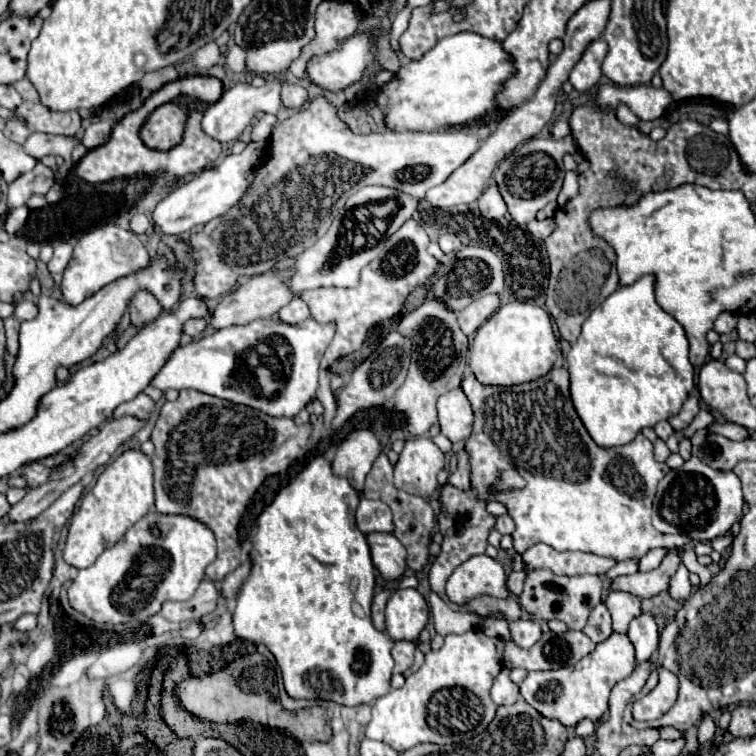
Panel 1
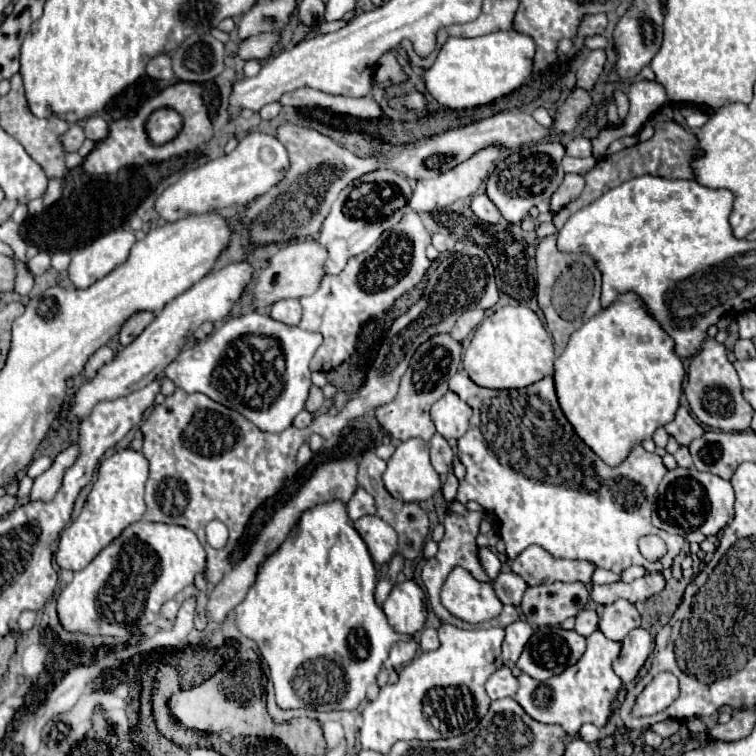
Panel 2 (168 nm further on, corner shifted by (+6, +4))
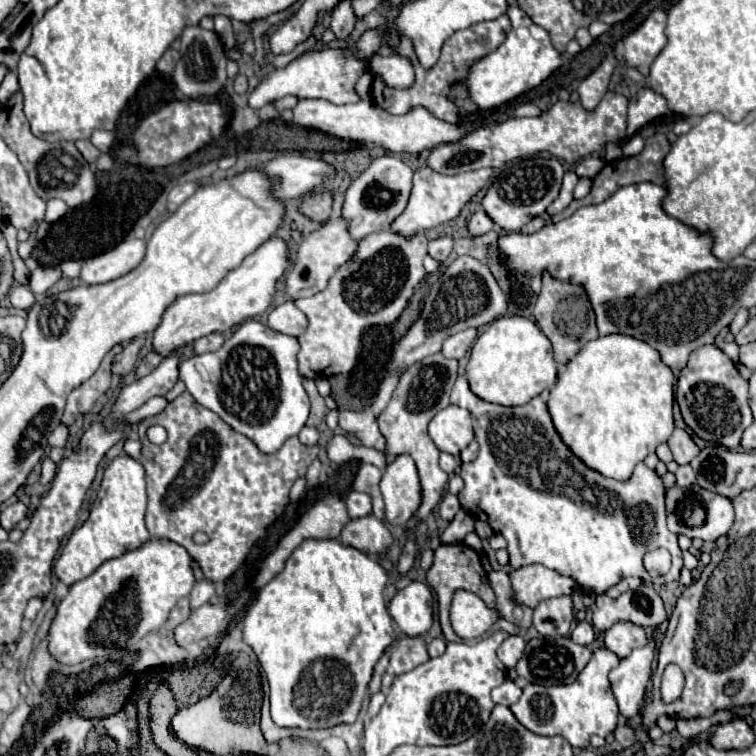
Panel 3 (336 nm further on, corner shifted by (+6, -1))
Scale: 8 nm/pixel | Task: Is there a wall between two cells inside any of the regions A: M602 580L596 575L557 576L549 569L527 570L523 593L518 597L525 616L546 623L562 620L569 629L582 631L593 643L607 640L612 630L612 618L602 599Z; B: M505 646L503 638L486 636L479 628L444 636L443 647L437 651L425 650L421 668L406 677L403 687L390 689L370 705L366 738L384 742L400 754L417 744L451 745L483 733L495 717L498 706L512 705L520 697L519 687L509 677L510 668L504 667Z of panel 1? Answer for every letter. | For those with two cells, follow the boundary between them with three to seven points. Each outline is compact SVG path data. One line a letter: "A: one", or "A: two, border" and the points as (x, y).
A: two, border (600, 603), (588, 614), (582, 630)
B: two, border (504, 667), (493, 679), (489, 691), (492, 701), (497, 706)

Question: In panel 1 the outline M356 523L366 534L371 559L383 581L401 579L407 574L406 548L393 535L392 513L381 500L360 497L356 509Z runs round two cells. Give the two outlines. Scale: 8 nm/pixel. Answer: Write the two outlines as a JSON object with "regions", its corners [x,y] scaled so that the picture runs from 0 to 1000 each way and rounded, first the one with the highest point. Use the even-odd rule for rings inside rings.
{"regions":[[[[478,656],[471,673],[471,692],[475,702],[484,708],[491,708],[491,704],[520,705],[517,675],[504,661]]],[[[491,704],[484,712],[501,765],[507,762],[507,769],[519,769],[538,759],[537,725],[520,705]]]]}

